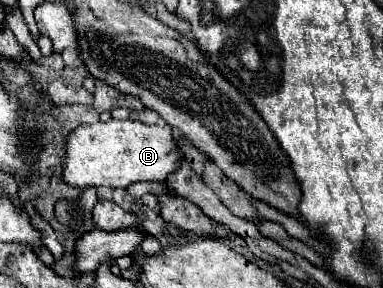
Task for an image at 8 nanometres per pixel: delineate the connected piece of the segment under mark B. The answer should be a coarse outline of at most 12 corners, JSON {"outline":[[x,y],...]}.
{"outline":[[79,125],[63,181],[165,181],[183,159],[171,125]]}

